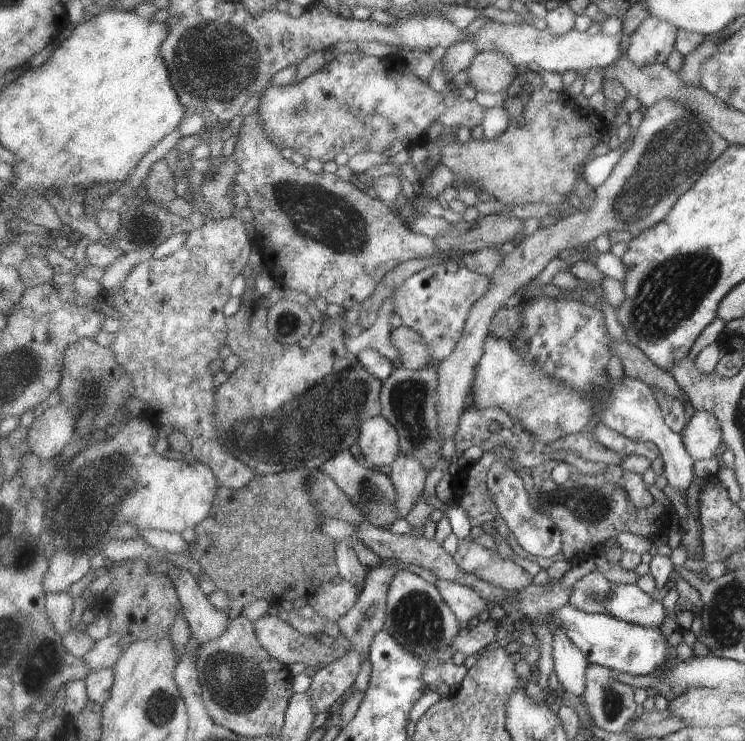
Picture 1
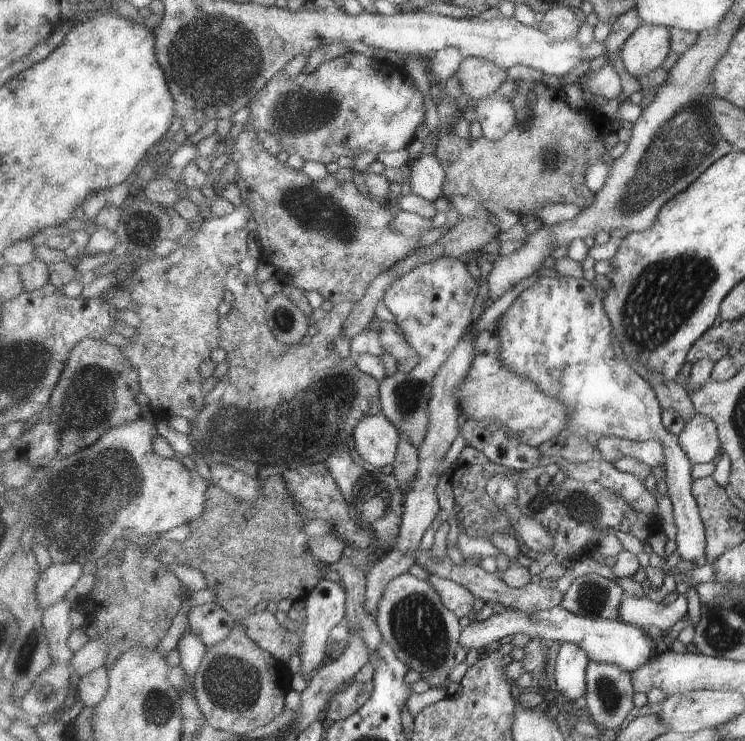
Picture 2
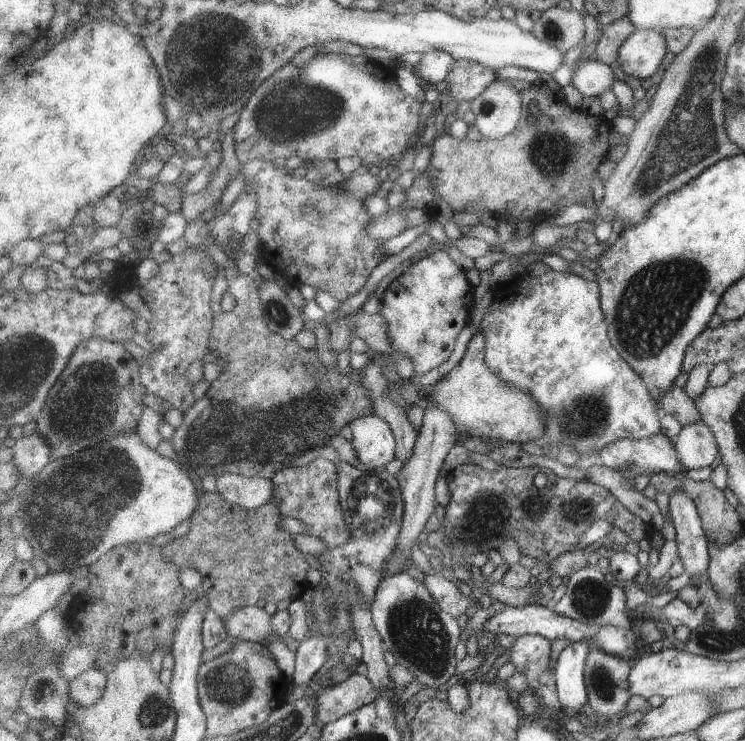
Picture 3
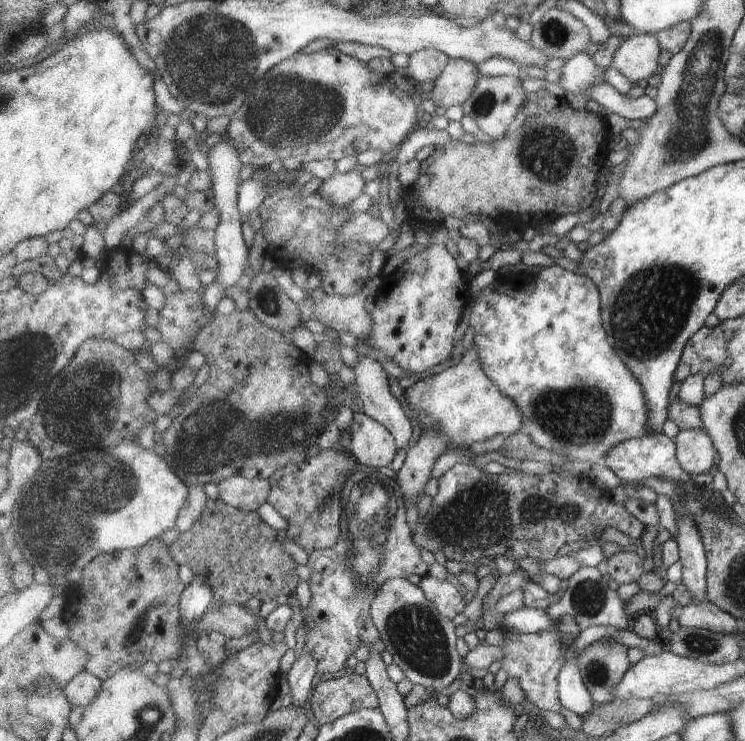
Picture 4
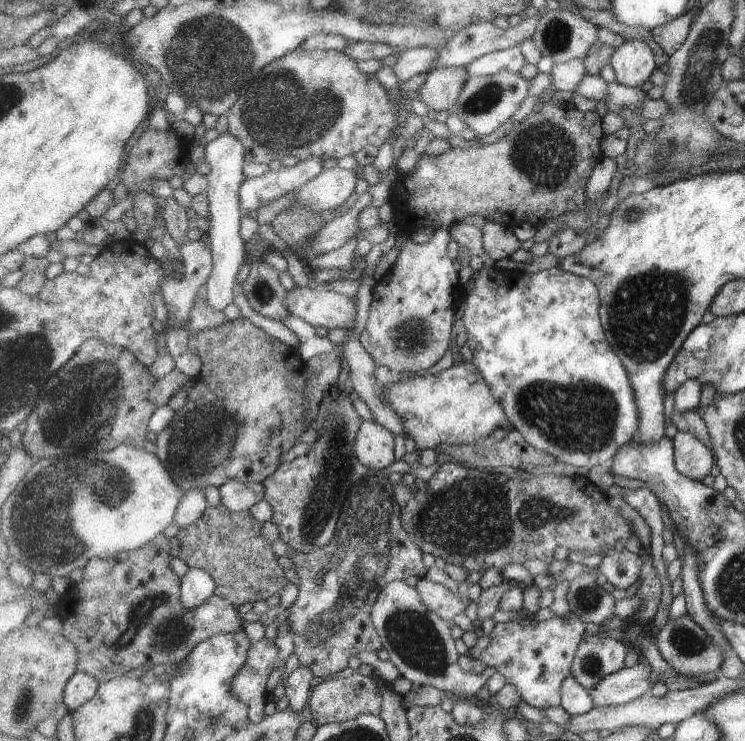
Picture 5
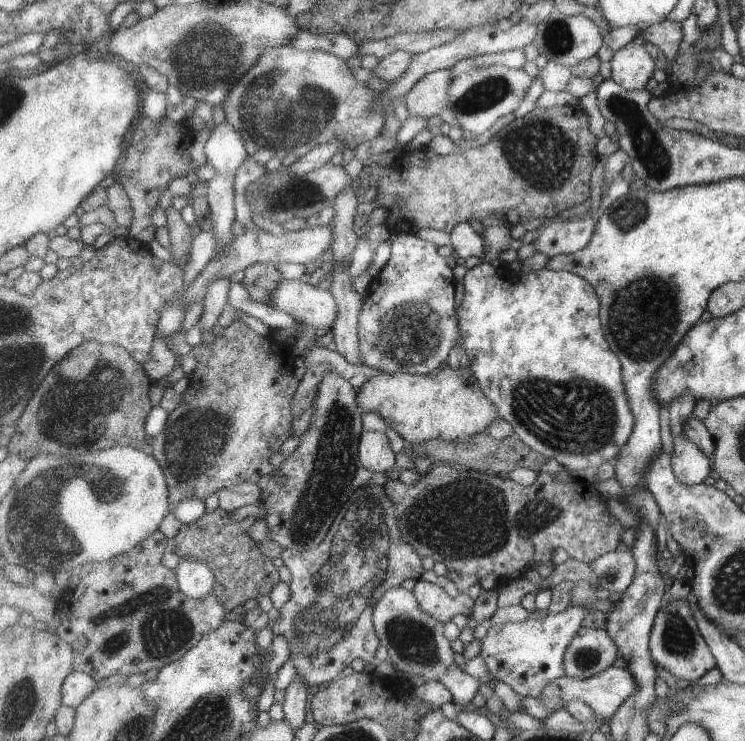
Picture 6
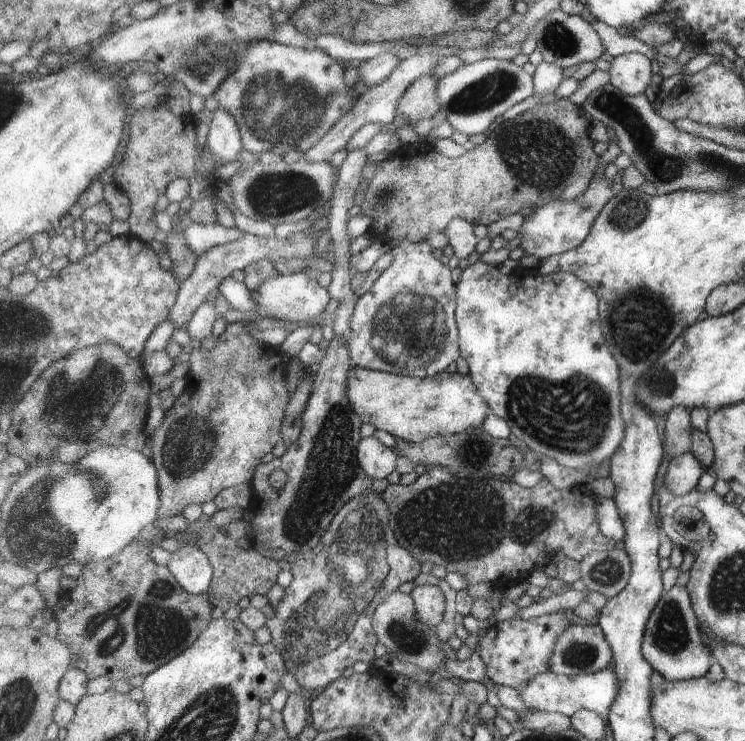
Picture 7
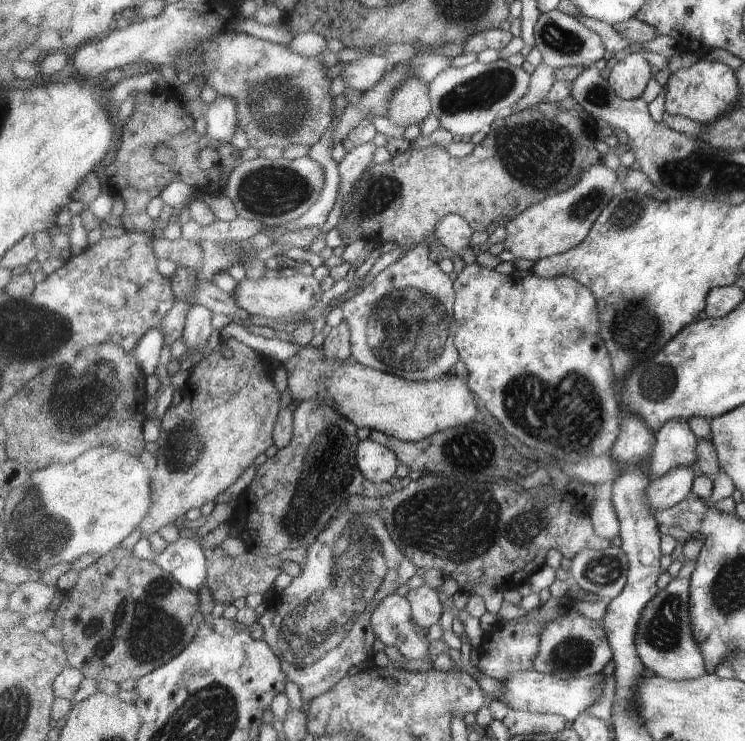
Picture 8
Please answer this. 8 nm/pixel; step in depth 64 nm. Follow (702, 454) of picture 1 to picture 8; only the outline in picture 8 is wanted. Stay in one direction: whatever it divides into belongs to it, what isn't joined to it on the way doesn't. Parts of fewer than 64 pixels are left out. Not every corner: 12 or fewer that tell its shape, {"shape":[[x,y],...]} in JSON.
{"shape":[[675,466],[653,480],[647,498],[653,514],[683,502],[698,474]]}

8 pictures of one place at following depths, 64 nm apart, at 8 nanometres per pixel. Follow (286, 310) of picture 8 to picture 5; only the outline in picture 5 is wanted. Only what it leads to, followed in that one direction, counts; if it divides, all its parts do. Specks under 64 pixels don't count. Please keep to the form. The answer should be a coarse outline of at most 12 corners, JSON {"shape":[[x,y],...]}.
{"shape":[[317,285],[287,291],[289,314],[355,328],[355,297]]}

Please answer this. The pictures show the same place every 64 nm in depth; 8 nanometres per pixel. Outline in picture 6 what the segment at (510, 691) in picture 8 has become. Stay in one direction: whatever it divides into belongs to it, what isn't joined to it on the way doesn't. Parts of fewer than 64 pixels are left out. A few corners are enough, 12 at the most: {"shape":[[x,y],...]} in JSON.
{"shape":[[621,667],[591,678],[565,675],[537,701],[567,711],[583,700],[609,718],[635,694],[633,672]]}

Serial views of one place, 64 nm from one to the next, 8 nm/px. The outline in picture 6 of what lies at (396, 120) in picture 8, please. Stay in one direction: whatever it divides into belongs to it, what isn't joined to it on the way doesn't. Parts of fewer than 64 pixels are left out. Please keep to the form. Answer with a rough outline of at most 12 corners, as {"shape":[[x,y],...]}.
{"shape":[[441,69],[406,94],[400,112],[439,116],[456,74]]}

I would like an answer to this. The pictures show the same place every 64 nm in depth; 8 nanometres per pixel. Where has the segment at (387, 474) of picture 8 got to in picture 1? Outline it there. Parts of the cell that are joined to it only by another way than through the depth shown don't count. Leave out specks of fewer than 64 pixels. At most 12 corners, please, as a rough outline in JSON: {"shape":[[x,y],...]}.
{"shape":[[382,414],[359,428],[358,448],[372,468],[392,465],[401,438]]}

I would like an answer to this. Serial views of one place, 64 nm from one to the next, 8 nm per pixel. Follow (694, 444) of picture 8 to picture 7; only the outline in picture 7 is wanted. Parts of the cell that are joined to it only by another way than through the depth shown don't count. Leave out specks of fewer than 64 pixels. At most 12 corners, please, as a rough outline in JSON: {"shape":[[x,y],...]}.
{"shape":[[691,408],[669,412],[663,448],[669,463],[693,450]]}

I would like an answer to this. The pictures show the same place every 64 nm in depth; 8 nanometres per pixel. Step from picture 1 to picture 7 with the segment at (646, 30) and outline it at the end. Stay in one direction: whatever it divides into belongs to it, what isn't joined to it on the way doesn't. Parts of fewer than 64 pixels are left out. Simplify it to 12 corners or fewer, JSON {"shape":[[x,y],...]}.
{"shape":[[638,52],[610,62],[609,82],[623,94],[643,94],[653,60]]}

